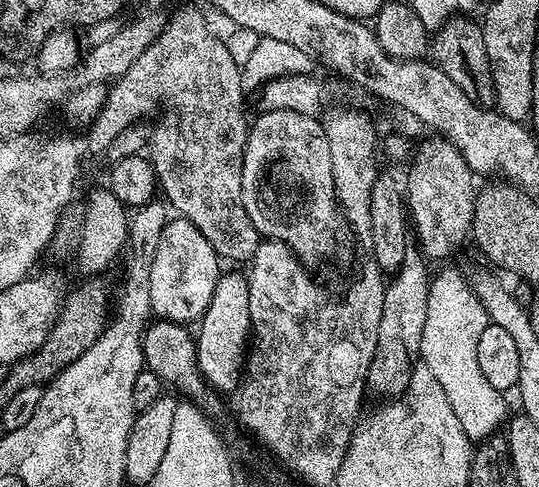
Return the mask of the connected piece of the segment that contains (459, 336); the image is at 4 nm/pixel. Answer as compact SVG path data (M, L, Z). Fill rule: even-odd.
M443 269L431 279L429 311L425 311L425 331L421 335L422 364L433 371L437 383L453 406L453 415L461 422L461 431L473 443L482 443L508 420L507 405L500 386L485 380L485 371L477 363L477 339L489 327L487 311L475 294L472 282L455 269Z

